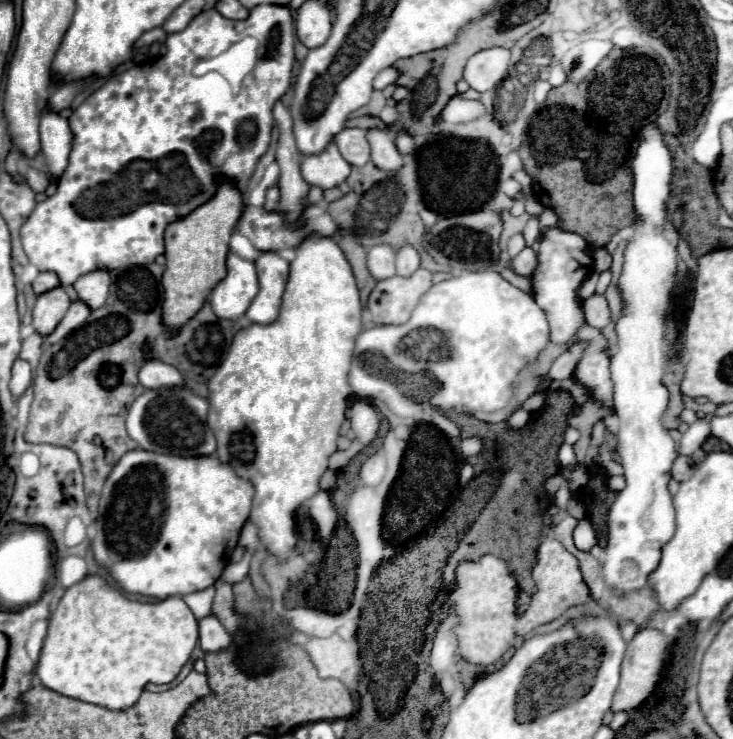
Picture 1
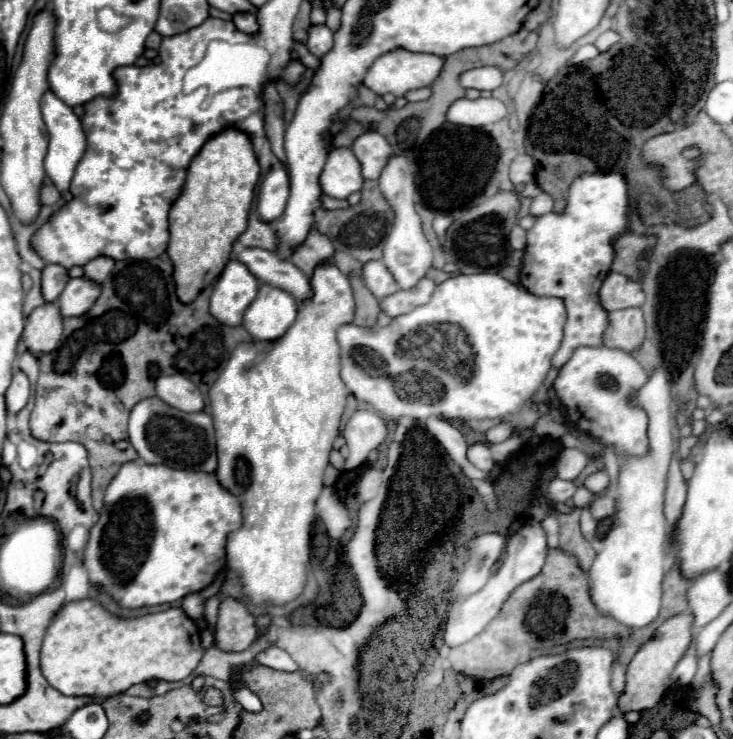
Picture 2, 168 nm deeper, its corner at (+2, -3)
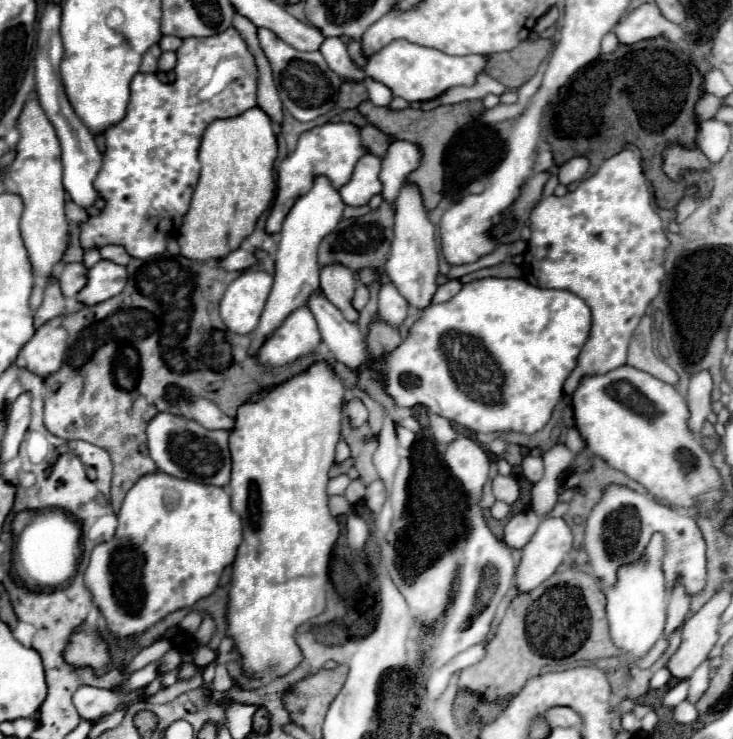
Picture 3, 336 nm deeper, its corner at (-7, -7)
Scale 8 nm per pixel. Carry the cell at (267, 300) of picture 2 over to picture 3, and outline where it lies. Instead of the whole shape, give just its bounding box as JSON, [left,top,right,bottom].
[259,306,321,366]

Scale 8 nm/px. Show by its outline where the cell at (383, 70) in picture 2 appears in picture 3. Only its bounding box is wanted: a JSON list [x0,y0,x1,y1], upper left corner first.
[365,40,485,102]

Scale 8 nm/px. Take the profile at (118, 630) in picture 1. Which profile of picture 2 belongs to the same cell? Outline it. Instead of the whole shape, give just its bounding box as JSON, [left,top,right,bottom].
[40,598,202,698]

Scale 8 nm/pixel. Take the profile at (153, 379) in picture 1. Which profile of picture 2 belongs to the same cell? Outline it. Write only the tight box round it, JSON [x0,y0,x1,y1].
[156,374,206,412]

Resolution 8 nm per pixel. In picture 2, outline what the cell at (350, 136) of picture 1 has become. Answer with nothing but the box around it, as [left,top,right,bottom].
[352,132,394,180]

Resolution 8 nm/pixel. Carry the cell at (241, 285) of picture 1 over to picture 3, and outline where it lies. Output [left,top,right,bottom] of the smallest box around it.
[221,270,273,334]

